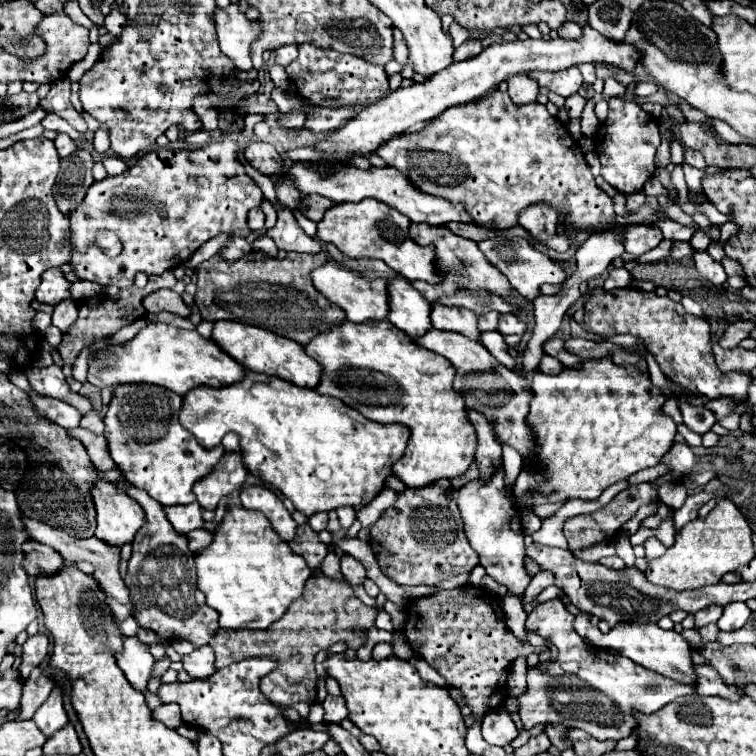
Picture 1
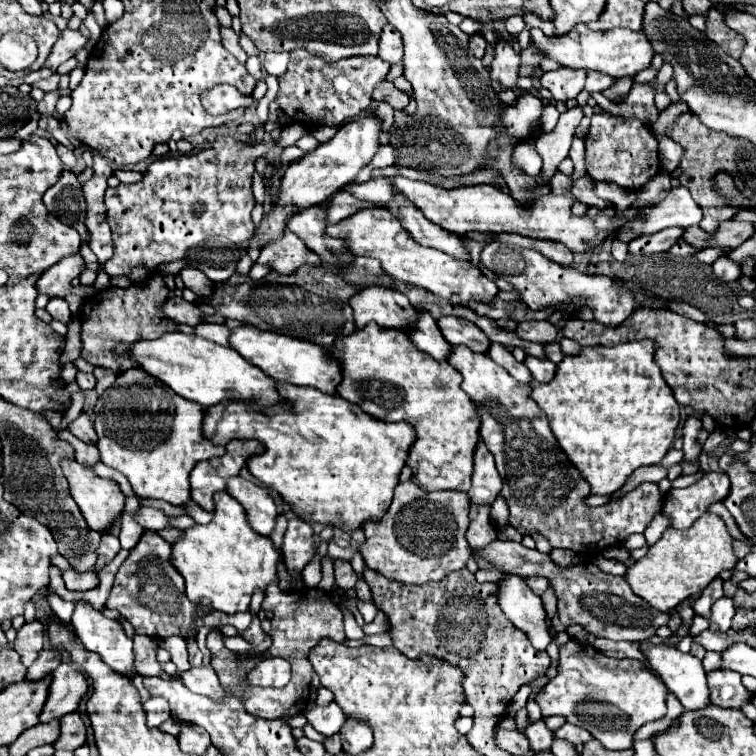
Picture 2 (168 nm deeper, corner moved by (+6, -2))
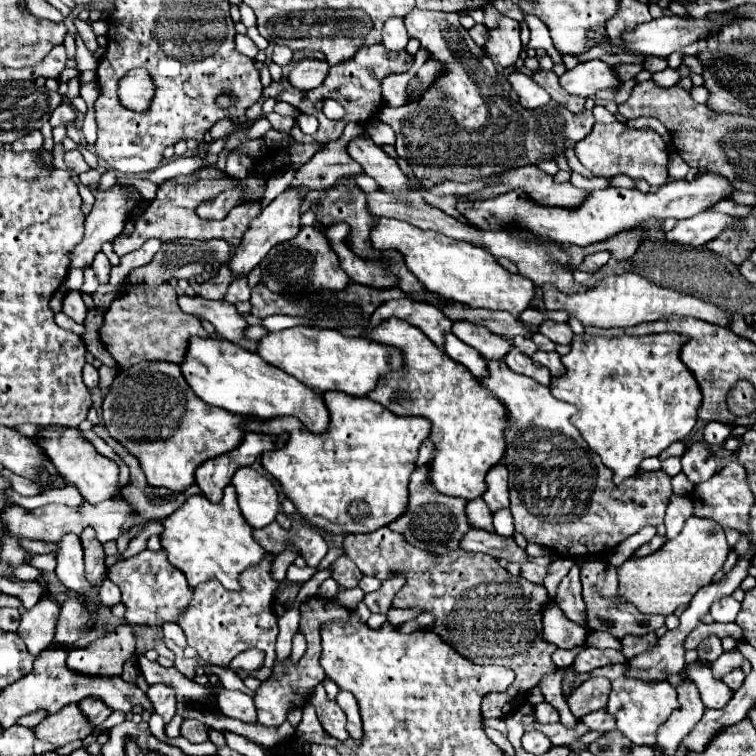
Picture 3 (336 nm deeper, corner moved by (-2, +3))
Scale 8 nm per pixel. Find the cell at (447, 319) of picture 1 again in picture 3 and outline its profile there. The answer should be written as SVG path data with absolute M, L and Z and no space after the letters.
M455 321L453 323L453 333L467 345L471 345L473 349L477 349L485 359L493 359L493 361L499 361L503 359L509 349L511 349L511 343L501 337L501 335L495 335L491 333L487 327L483 325L475 325L475 323L469 323L469 321Z

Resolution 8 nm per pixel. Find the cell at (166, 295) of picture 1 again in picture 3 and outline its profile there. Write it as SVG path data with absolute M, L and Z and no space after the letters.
M179 295L179 307L185 313L189 313L189 315L195 315L199 319L209 319L215 325L217 335L221 335L223 339L233 341L235 345L243 345L245 349L257 351L259 341L247 339L243 335L243 331L247 327L245 317L241 317L237 313L235 305L227 303L225 299L221 299L221 301L207 301L207 299L201 299L201 297Z

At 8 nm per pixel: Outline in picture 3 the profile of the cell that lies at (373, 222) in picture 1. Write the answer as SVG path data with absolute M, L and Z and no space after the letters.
M375 217L375 227L371 231L371 241L375 249L399 249L407 269L425 285L427 291L457 301L475 309L489 311L509 311L519 317L525 309L533 307L535 283L519 273L509 273L501 267L495 257L469 241L453 241L435 231L423 231L405 221Z

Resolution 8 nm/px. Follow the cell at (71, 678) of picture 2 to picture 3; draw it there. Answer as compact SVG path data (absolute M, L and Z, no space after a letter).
M119 625L103 639L93 641L87 649L71 649L67 667L79 673L113 677L121 675L125 661L135 653L135 635L131 625Z

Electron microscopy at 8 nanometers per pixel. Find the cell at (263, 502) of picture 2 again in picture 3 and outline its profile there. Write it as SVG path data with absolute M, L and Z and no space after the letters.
M243 467L235 471L231 483L237 489L241 513L251 527L259 529L275 521L279 501L277 491L267 477L257 473L253 467Z

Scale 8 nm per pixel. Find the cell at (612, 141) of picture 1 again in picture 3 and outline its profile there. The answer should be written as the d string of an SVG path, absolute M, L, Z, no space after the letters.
M595 107L595 125L593 131L575 145L577 159L597 177L613 177L613 175L627 175L631 179L645 179L653 187L661 187L669 181L667 175L667 145L659 133L653 129L633 129L623 125L609 113L605 107Z

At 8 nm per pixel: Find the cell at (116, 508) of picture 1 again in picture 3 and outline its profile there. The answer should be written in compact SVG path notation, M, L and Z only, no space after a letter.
M41 427L35 433L35 441L37 445L41 445L43 453L49 457L49 461L55 465L55 469L59 471L59 475L75 485L79 489L79 493L83 495L83 499L91 505L97 505L105 499L113 499L115 489L117 489L117 479L119 479L119 467L115 461L99 455L95 451L95 447L83 437L83 433L75 427L75 429L49 429L49 427Z

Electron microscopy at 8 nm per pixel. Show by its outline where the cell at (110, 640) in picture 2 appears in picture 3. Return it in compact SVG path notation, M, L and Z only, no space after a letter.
M67 533L57 541L57 577L61 579L61 583L69 589L73 589L75 593L83 595L89 601L95 601L97 595L93 593L93 587L87 583L85 579L85 567L83 567L83 549L81 549L81 541L75 533Z

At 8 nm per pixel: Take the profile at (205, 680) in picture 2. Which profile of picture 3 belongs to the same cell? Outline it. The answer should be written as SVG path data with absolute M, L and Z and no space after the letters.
M223 689L223 691L217 695L217 705L219 705L219 711L221 711L225 717L239 719L239 721L243 721L243 723L257 723L255 703L253 703L253 699L251 699L249 695L245 695L245 693Z

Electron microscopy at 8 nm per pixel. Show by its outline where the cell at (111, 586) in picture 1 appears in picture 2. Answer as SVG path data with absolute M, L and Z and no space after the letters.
M103 534L103 536L101 536L101 542L99 542L97 562L95 562L95 570L93 570L93 572L99 574L99 570L103 570L103 566L109 564L109 562L117 556L119 550L121 550L121 546L119 546L117 536L113 536L113 534Z

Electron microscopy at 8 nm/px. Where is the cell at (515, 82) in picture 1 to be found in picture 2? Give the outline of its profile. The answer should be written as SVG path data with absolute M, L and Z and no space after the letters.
M499 40L499 44L495 46L495 60L491 64L491 80L499 82L505 88L515 88L519 76L519 64L521 64L521 56L505 42Z

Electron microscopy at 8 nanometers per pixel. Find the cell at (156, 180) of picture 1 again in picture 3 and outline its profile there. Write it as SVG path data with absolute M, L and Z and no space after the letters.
M203 167L191 175L179 175L179 177L173 177L169 181L165 181L159 191L157 191L157 197L155 201L147 203L143 213L137 217L135 221L135 231L131 237L115 237L113 239L113 249L119 257L139 249L147 239L151 237L157 237L161 241L173 241L173 239L199 239L199 241L209 241L209 239L225 239L229 245L237 247L243 233L247 231L247 225L253 217L257 217L261 213L261 207L259 203L243 203L239 207L235 207L223 221L201 221L199 215L195 213L197 205L203 203L203 201L211 201L213 197L217 197L219 193L223 193L225 189L231 189L233 187L233 179L219 171L217 167Z

